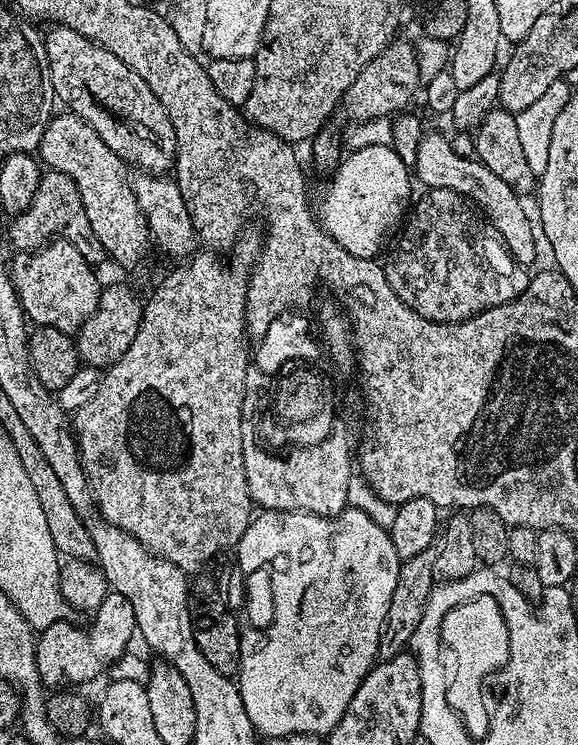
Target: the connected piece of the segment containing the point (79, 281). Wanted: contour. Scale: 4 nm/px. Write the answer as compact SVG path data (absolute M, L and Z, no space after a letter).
M59 238L35 252L16 252L13 257L10 260L10 275L25 317L41 328L79 333L100 301L102 283L96 277L97 269L88 264L82 254L78 254L73 244Z

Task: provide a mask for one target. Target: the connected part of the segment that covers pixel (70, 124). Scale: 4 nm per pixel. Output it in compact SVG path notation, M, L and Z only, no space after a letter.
M71 114L63 115L53 115L48 121L38 149L39 159L49 169L66 174L78 186L86 218L90 218L90 230L94 230L94 238L102 242L105 253L124 268L136 268L148 252L150 233L144 211L136 204L130 176L124 173L126 165L98 134L94 134L85 120Z

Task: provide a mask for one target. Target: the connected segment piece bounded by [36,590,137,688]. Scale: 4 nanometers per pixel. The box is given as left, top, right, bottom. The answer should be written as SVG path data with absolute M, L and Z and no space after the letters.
M110 590L95 610L93 618L94 622L88 632L76 628L75 623L71 621L63 620L39 633L36 661L41 683L45 687L82 686L80 684L98 677L101 673L103 675L129 649L129 642L137 633L137 619L134 615L134 606L124 594Z

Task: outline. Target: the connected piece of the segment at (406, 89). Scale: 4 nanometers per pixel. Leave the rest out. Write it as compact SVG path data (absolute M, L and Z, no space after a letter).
M393 39L392 43L387 44L378 54L378 58L369 62L362 70L362 74L354 78L350 90L344 95L342 101L342 112L345 112L350 119L368 120L364 122L383 121L380 120L383 116L391 117L404 110L399 108L406 107L415 98L416 91L418 93L421 91L422 77L415 47L400 39Z

